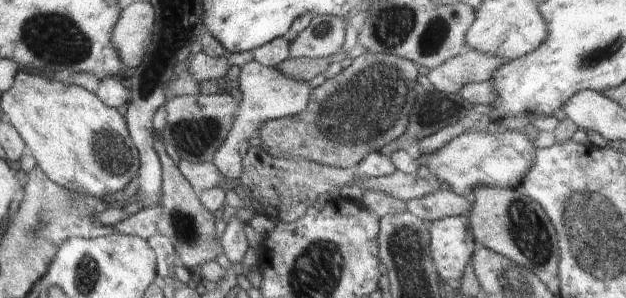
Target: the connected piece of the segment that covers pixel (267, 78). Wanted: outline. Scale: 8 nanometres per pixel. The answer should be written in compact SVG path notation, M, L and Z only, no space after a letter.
M252 60L240 67L238 77L239 90L242 99L239 101L236 119L232 123L232 130L226 135L222 146L214 153L212 162L225 180L222 189L231 191L234 189L233 180L239 179L242 174L242 159L250 148L248 141L258 135L260 125L268 121L285 116L296 116L308 107L308 101L312 88L309 82L292 78L280 70L279 66L265 67L258 61Z

